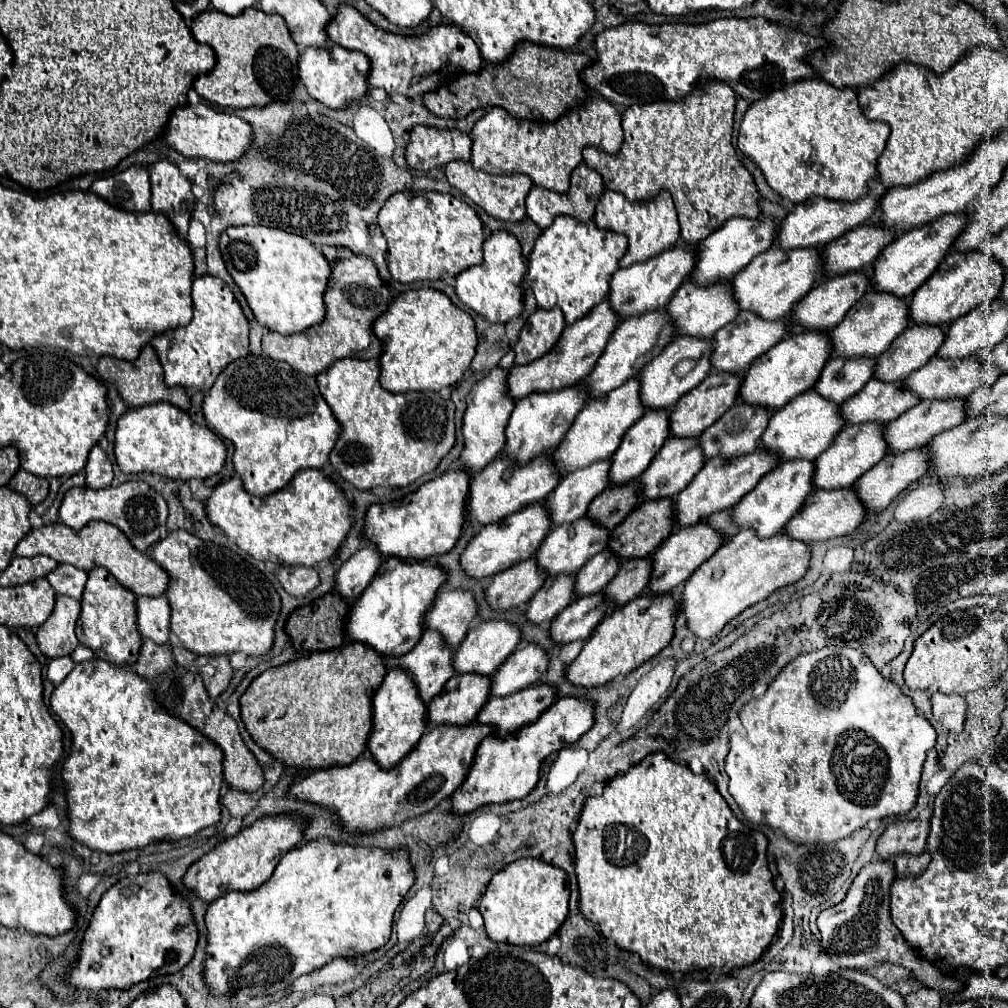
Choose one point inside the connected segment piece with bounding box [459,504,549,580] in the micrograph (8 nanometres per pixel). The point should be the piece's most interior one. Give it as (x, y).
(497, 547)

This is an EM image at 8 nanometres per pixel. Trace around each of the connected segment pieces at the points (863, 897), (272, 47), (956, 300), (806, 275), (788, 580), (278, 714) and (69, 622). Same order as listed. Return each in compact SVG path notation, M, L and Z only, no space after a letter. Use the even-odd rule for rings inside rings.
M873 860L861 868L857 878L853 880L843 902L823 910L817 918L817 926L821 930L823 952L833 958L843 958L843 968L873 968L879 962L893 962L909 968L915 976L925 982L929 988L956 992L963 988L964 982L953 977L943 976L941 970L929 960L917 956L917 952L901 938L895 924L891 922L891 882L895 880L893 862Z
M209 10L203 18L195 18L191 32L197 42L211 46L217 56L215 68L193 84L203 100L219 108L263 108L271 102L289 100L289 82L293 88L297 80L299 48L291 40L283 18L261 10L249 10L249 14L241 14L239 18Z
M975 250L969 254L953 254L949 252L937 270L919 286L909 302L909 322L915 326L941 326L947 328L957 318L969 314L975 306L983 302L991 302L999 294L999 286L1003 284L1003 270L999 270L999 262L989 250Z
M769 248L755 256L753 262L733 278L731 288L739 310L749 310L763 320L781 320L821 276L819 250L791 250L791 254L783 254L783 250Z
M741 530L727 540L707 562L703 562L685 582L679 598L679 614L685 616L687 628L701 640L717 636L723 626L739 616L745 608L765 600L777 588L797 582L809 566L809 546L795 542L781 532L759 540L751 530Z
M343 646L341 650L313 652L283 666L269 668L257 676L239 698L241 720L251 738L289 768L323 770L345 766L365 750L367 730L371 730L371 694L375 694L387 674L383 662L385 660L373 650L363 650L363 646Z
M57 596L55 608L51 616L37 628L37 644L41 654L45 654L49 660L69 656L71 650L75 650L77 636L75 636L75 622L79 618L81 604L73 598Z

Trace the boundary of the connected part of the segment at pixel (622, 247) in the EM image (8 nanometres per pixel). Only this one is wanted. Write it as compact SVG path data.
M555 218L555 222L541 232L537 238L531 254L529 254L529 268L525 274L527 284L531 286L537 306L543 310L551 310L559 306L565 316L565 324L571 326L575 320L581 320L607 296L607 282L611 280L613 272L619 268L619 260L627 250L627 238L623 234L611 234L607 230L599 230L593 222L575 222L573 218Z

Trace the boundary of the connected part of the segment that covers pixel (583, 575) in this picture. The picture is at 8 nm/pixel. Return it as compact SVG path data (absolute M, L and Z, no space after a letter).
M607 550L597 554L575 574L575 588L573 588L575 598L597 594L607 586L607 582L617 574L617 570L619 560L615 560L615 556L611 556Z

